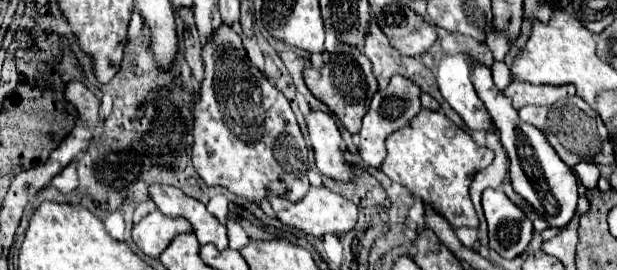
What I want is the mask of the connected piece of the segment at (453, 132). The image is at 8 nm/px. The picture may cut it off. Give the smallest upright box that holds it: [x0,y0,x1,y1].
[382,110,494,228]

